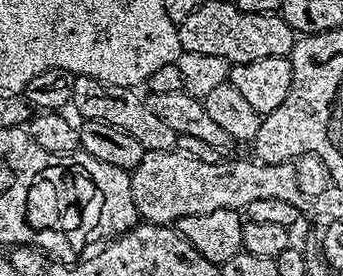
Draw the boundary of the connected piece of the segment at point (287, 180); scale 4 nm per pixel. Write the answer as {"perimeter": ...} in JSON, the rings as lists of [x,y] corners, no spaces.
{"perimeter":[[[146,151],[143,161],[130,174],[136,208],[146,222],[162,225],[175,223],[185,216],[198,216],[199,213],[214,212],[215,209],[244,209],[247,204],[259,201],[260,198],[279,197],[279,201],[290,202],[302,213],[309,213],[309,210],[312,212],[316,208],[316,198],[304,194],[299,188],[297,167],[294,162],[262,163],[255,159],[250,160],[228,161],[225,159],[215,165],[210,165],[204,164],[203,161],[192,160],[191,157],[176,151]]]}

